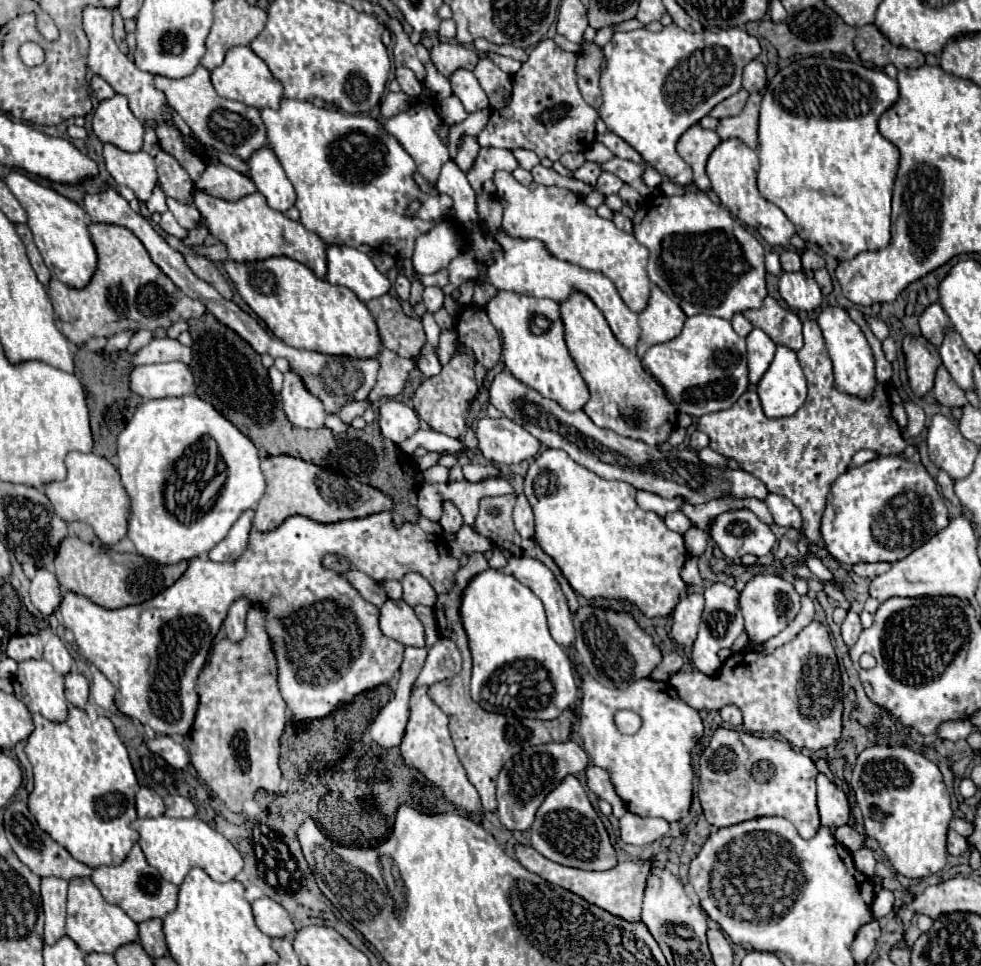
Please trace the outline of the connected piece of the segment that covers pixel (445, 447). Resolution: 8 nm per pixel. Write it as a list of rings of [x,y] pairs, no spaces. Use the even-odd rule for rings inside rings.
[[[418,429],[412,437],[408,437],[406,441],[402,441],[398,445],[406,455],[414,455],[416,447],[426,447],[428,451],[436,451],[436,453],[450,453],[450,455],[464,455],[466,459],[474,461],[474,451],[468,449],[460,439],[452,439],[448,435],[442,435],[442,433],[436,433],[432,429],[428,431],[422,431]]]

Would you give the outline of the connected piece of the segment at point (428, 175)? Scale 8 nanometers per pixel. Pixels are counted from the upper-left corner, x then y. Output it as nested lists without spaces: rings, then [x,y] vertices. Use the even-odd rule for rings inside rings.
[[[416,103],[416,105],[412,105],[412,107],[408,107],[406,111],[402,111],[402,113],[398,113],[398,115],[394,115],[394,117],[390,117],[388,121],[386,121],[386,131],[390,133],[390,135],[394,135],[400,143],[402,143],[402,147],[410,153],[410,157],[416,161],[416,165],[418,165],[418,173],[430,183],[430,185],[436,185],[436,181],[438,181],[438,175],[440,175],[440,169],[442,169],[442,165],[446,163],[446,159],[448,159],[448,149],[446,149],[446,145],[442,145],[442,141],[440,141],[440,137],[438,137],[438,133],[436,133],[436,125],[440,123],[440,117],[438,117],[438,111],[436,111],[436,107],[434,105],[426,105],[426,103]]]

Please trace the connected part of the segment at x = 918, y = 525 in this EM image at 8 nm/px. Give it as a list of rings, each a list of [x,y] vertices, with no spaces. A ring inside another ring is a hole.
[[[891,455],[886,457],[878,456],[876,459],[868,461],[868,463],[860,465],[860,467],[848,467],[848,471],[842,473],[842,475],[834,481],[832,491],[830,491],[830,495],[828,495],[826,513],[824,513],[824,517],[822,517],[822,529],[820,529],[820,531],[822,531],[822,537],[824,537],[824,543],[826,543],[828,553],[830,553],[832,557],[836,557],[842,565],[874,563],[874,561],[890,561],[890,563],[894,563],[894,561],[900,561],[900,559],[904,559],[906,555],[910,555],[910,553],[912,553],[914,549],[918,549],[920,545],[924,545],[930,537],[934,537],[934,533],[942,531],[942,529],[946,527],[944,523],[948,523],[946,505],[944,505],[944,501],[942,501],[942,497],[940,497],[940,493],[938,493],[938,489],[936,489],[934,479],[928,475],[928,471],[924,469],[924,465],[912,463],[912,461],[904,458],[902,455]]]

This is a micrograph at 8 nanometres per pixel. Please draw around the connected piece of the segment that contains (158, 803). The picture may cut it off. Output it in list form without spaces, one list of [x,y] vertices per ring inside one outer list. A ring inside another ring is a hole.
[[[140,787],[140,791],[136,793],[136,809],[138,809],[138,817],[160,817],[166,811],[164,799],[148,789],[148,787]]]

